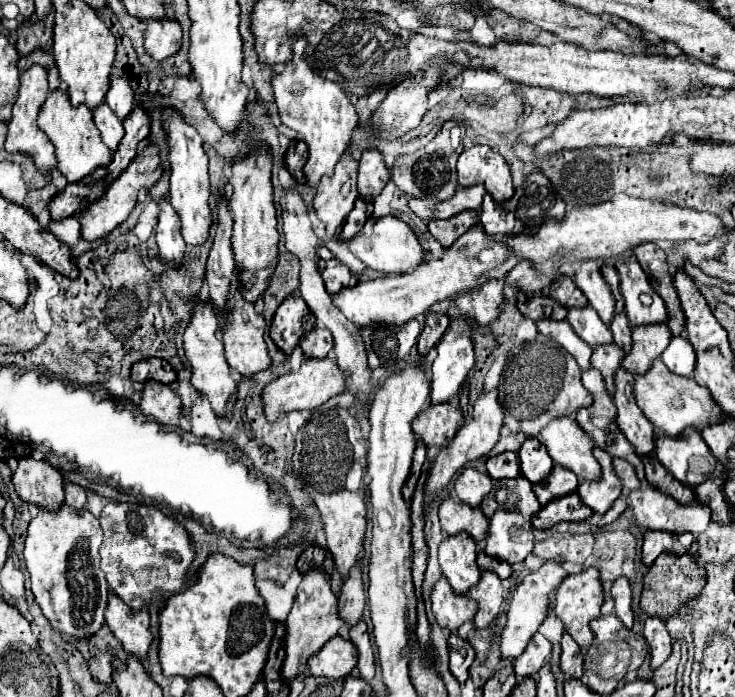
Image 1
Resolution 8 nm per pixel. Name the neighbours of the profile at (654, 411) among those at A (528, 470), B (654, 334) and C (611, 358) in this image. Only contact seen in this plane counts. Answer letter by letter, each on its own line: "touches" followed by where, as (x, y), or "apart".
A: apart
B: touches (649, 367)
C: apart

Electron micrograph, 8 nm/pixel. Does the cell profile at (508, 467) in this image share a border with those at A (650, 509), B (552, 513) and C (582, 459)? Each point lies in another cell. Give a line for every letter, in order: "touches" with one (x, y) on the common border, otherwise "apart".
A: apart
B: apart
C: apart

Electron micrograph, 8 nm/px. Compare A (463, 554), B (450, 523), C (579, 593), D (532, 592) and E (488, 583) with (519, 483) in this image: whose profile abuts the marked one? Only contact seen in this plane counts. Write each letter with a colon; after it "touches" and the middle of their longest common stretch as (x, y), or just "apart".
A: apart
B: touches (483, 512)
C: apart
D: apart
E: apart

